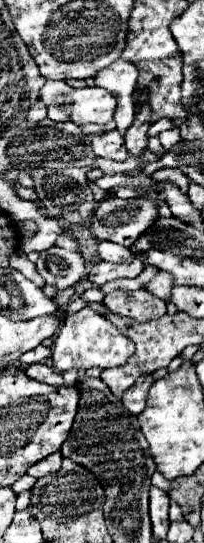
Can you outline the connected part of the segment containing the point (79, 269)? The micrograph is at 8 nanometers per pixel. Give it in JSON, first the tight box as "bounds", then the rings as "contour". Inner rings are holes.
{"bounds":[35,246,85,290],"contour":[[[59,246],[43,250],[35,262],[37,272],[43,280],[57,290],[67,290],[75,286],[85,276],[85,260],[79,252],[69,252]]]}

